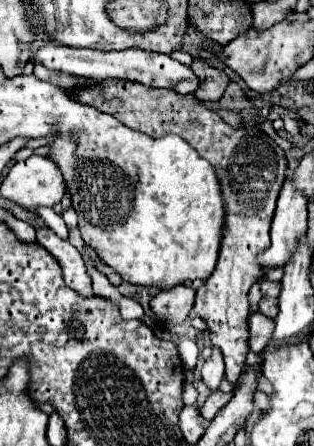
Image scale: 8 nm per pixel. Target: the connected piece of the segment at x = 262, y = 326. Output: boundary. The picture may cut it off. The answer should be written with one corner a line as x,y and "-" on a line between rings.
255,312
249,318
249,350
255,354
261,354
267,346
267,338
271,338
271,330
275,328
275,322
269,318
263,318
263,314

